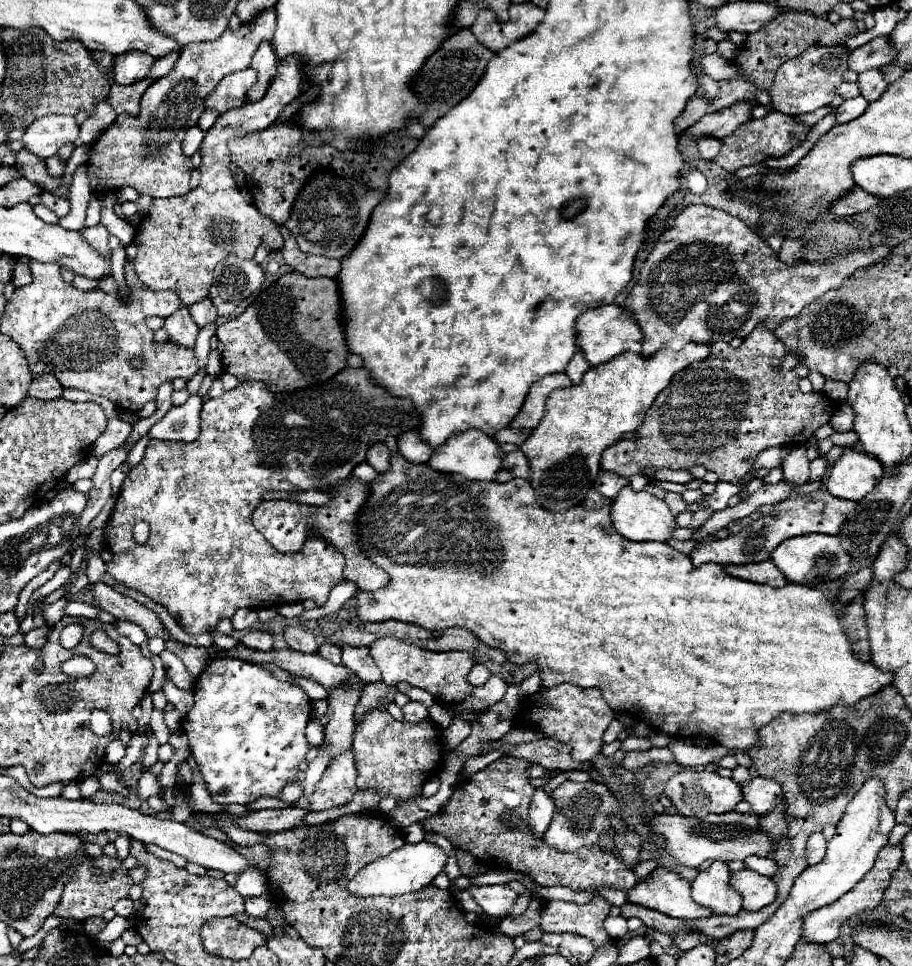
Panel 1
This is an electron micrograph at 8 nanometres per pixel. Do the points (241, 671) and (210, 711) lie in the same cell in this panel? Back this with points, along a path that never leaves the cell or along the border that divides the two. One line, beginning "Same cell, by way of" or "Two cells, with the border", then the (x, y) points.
Same cell, by way of (229, 692)

